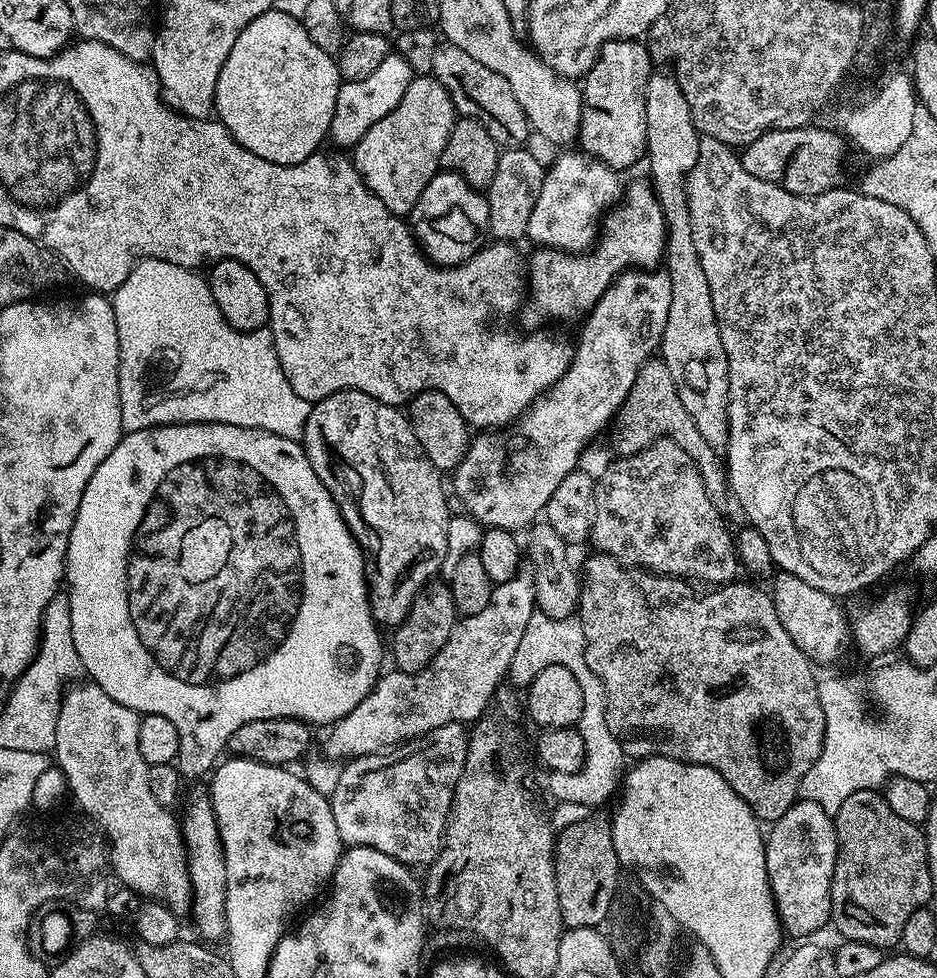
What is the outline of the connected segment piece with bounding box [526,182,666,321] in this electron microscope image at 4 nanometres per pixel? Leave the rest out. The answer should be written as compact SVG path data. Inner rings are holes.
M648 182L646 184L632 184L629 188L627 185L623 189L622 199L603 217L598 243L591 250L577 254L575 252L559 252L557 248L540 246L535 251L532 261L529 259L526 264L526 284L530 289L530 300L532 296L533 314L540 320L578 319L577 321L579 321L581 318L587 317L593 306L598 302L598 298L602 298L602 294L606 294L606 290L620 273L632 269L652 270L659 265L656 264L659 260L661 263L665 259L666 225L664 208L660 205L660 198L656 195L655 187Z

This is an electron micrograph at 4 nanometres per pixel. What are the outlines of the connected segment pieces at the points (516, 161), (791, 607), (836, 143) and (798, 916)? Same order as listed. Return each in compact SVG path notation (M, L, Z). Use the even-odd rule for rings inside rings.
M512 146L507 150L501 151L498 158L498 166L491 184L486 189L488 197L488 207L486 215L488 215L488 224L486 220L486 228L493 232L495 239L500 242L516 242L519 236L523 237L528 231L528 223L530 222L530 214L534 210L534 202L538 198L538 194L542 190L542 182L544 181L545 165L540 165L540 160L532 152L527 152L527 147Z
M777 571L774 576L776 585L770 588L774 602L774 610L778 614L778 622L794 638L794 646L802 650L809 660L820 664L832 664L844 652L844 643L850 640L850 620L844 617L840 609L841 601L835 596L818 590L818 586L810 586L789 572Z
M805 126L802 128L771 128L762 133L754 142L743 145L739 153L742 166L754 174L754 178L762 178L766 182L774 182L786 190L799 196L817 196L826 190L837 187L841 183L840 167L844 164L844 155L850 152L845 137L839 131L831 132L828 128Z
M797 799L796 803L782 814L782 818L771 821L766 832L764 853L768 881L772 897L776 899L776 913L780 916L780 927L796 938L808 938L832 918L832 875L836 865L836 822L827 812L809 800Z

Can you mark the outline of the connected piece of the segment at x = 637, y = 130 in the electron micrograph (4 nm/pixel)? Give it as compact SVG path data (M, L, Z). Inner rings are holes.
M639 39L611 40L600 47L594 66L582 77L584 105L578 144L587 155L617 170L632 168L645 159L646 86L653 71L652 58Z

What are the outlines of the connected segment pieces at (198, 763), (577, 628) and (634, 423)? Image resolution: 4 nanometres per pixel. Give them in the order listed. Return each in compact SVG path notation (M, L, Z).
M162 424L138 428L121 435L114 450L106 454L84 487L68 535L66 557L66 595L74 650L78 650L81 669L92 675L91 683L106 690L114 702L137 714L162 714L162 718L170 718L174 730L178 730L181 777L202 775L204 767L211 765L221 755L220 751L225 751L230 734L246 722L294 718L309 726L335 724L370 694L382 675L380 663L386 656L380 653L381 629L372 617L368 601L365 553L360 553L335 498L320 481L302 445L261 428L229 424Z
M533 611L530 622L526 626L526 634L522 634L522 642L518 642L518 650L514 650L507 679L513 680L511 683L517 689L524 690L535 676L542 674L542 670L546 670L546 666L566 666L566 670L570 670L570 674L578 678L584 695L582 718L578 727L586 742L586 758L582 766L574 770L574 774L547 773L548 792L560 804L588 808L584 810L599 809L596 808L599 804L604 803L611 796L613 799L618 783L626 772L626 757L618 738L614 738L614 734L610 734L610 726L606 726L606 694L602 682L586 662L584 631L579 619L559 620L550 618L545 612Z
M649 358L638 370L638 378L634 378L634 386L615 417L611 432L612 448L620 458L638 454L656 440L672 440L678 446L682 446L682 450L690 454L694 466L698 466L698 474L702 474L706 494L710 502L714 502L721 516L731 518L741 515L740 504L728 486L725 465L721 457L720 460L716 457L719 456L717 449L712 448L710 442L702 438L698 426L694 426L694 418L690 418L686 406L682 406L682 398L678 398L678 386L663 358Z

